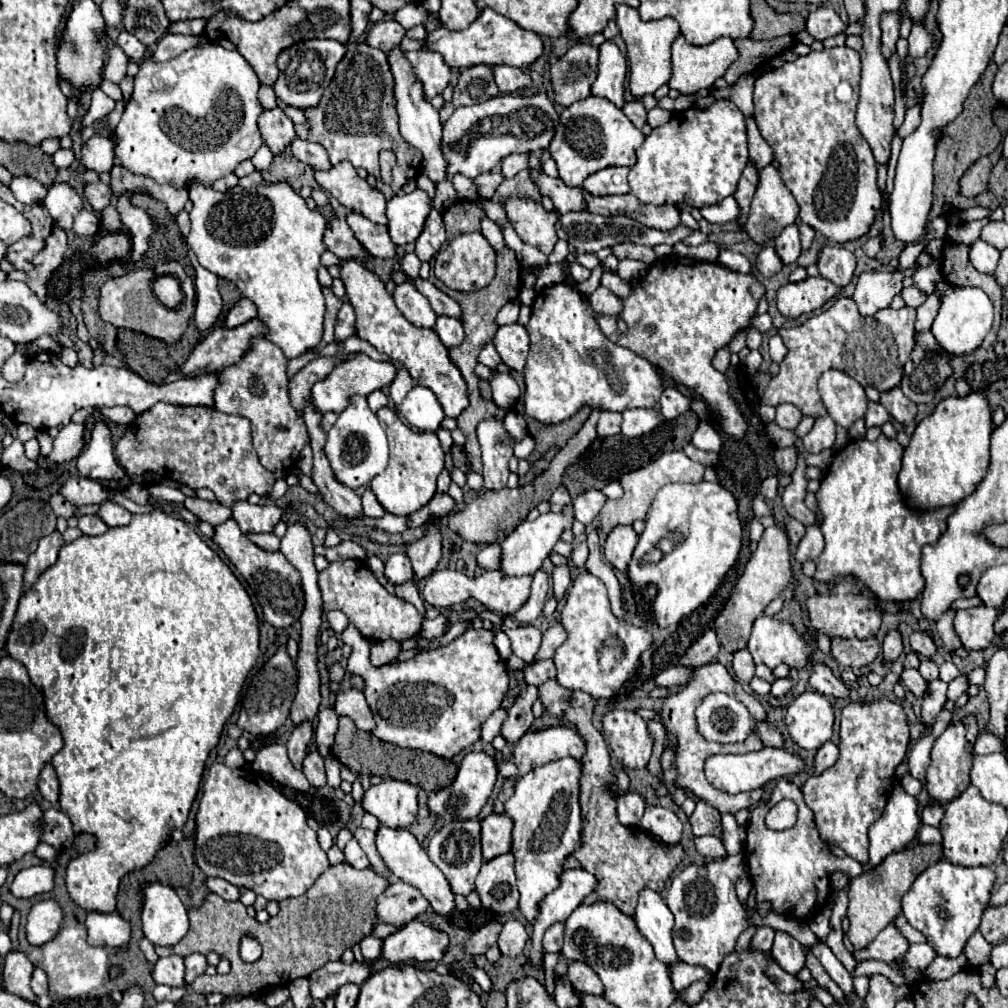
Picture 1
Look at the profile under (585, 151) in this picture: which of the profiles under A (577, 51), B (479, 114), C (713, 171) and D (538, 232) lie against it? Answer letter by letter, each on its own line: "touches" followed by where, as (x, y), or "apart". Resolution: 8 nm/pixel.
A: touches (575, 102)
B: touches (555, 129)
C: touches (636, 151)
D: apart

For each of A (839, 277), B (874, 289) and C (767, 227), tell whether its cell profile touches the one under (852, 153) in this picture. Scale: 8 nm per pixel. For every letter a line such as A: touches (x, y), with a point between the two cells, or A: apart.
A: touches (838, 243)
B: apart
C: touches (789, 191)

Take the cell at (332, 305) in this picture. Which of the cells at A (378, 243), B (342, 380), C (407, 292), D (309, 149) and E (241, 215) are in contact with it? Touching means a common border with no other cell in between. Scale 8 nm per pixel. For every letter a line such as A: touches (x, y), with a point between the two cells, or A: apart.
A: apart
B: apart
C: apart
D: apart
E: touches (323, 318)

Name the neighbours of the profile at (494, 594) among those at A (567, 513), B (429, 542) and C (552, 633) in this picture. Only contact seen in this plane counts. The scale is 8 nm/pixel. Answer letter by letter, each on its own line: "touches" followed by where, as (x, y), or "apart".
A: touches (513, 575)
B: touches (429, 574)
C: apart

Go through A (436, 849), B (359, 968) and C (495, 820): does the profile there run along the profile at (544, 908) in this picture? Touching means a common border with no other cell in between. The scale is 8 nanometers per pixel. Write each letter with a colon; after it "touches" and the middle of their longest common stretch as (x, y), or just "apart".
A: apart
B: apart
C: apart

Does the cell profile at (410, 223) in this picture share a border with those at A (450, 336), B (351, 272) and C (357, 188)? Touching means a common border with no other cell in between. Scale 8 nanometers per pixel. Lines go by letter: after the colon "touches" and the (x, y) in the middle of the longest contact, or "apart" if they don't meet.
A: apart
B: apart
C: touches (384, 213)

